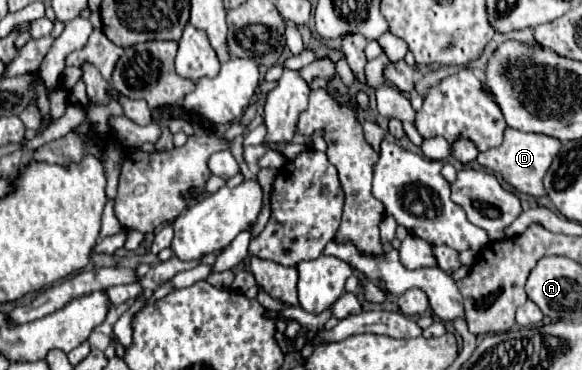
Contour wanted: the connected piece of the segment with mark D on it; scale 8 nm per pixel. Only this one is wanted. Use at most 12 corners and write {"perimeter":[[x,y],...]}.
{"perimeter":[[508,128],[480,166],[516,190],[544,196],[542,180],[562,142]]}

